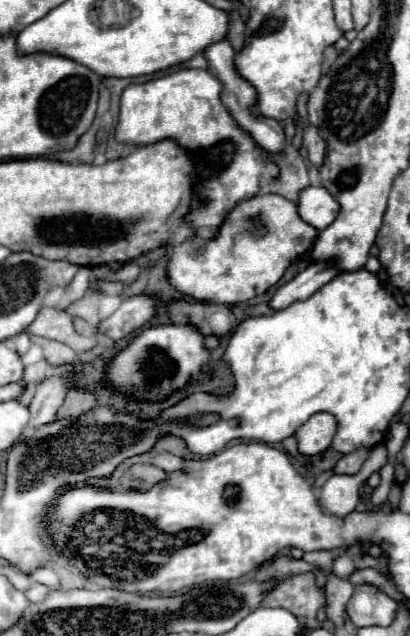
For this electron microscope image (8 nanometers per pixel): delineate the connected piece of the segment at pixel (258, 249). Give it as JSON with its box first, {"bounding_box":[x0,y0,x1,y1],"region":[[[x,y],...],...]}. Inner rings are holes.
{"bounding_box":[166,194,316,304],"region":[[[262,194],[238,202],[232,212],[220,224],[214,238],[204,240],[200,236],[188,236],[184,242],[170,248],[166,266],[168,282],[194,300],[216,304],[238,304],[258,294],[264,294],[274,286],[296,256],[304,254],[316,238],[316,230],[308,226],[298,214],[296,204],[280,194]],[[254,226],[262,226],[264,234],[254,234]]]}

